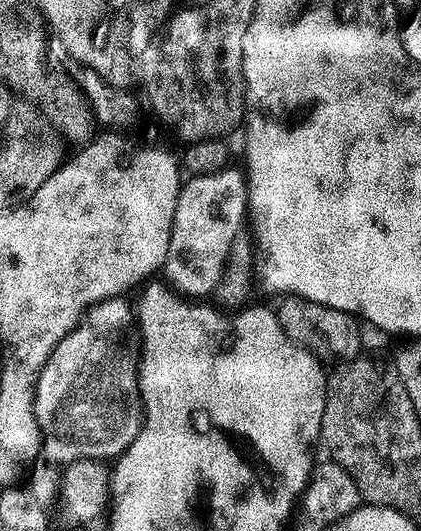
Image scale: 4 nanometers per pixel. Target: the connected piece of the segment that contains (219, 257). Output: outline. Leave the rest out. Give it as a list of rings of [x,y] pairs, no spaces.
[[[225,164],[209,174],[191,175],[181,185],[178,208],[174,208],[163,277],[179,293],[191,299],[200,300],[211,295],[222,280],[230,256],[230,244],[234,244],[234,236],[238,236],[245,225],[247,209],[248,180],[243,169],[235,170],[232,164]]]

